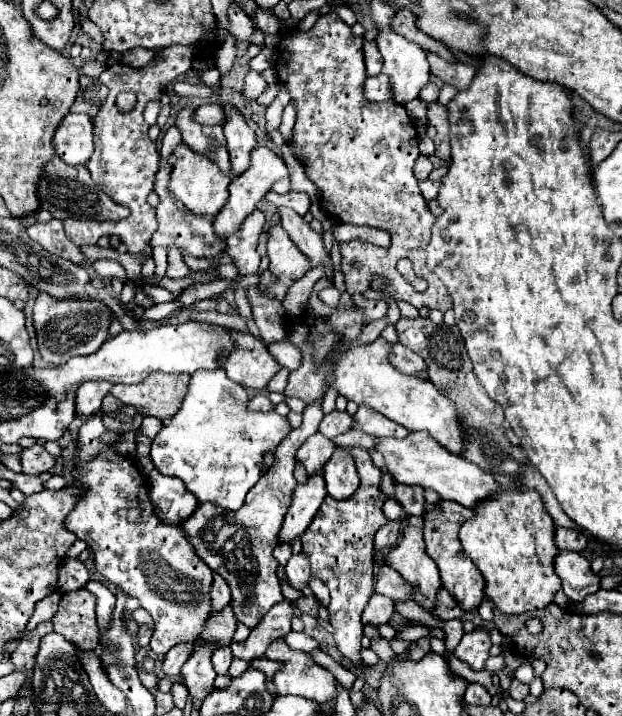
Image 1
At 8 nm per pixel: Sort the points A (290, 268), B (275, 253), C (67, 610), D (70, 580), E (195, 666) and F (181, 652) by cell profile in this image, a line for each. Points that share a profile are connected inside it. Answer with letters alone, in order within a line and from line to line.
A B
C
D
E
F

